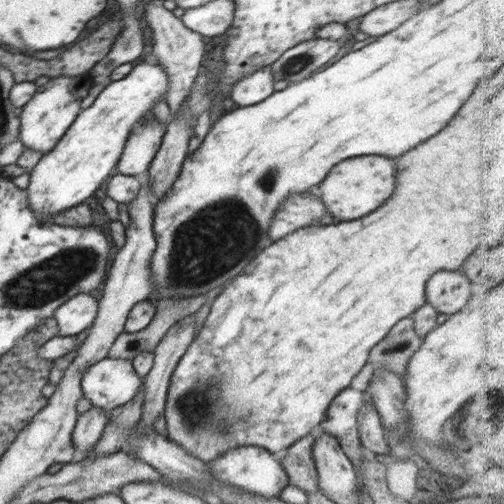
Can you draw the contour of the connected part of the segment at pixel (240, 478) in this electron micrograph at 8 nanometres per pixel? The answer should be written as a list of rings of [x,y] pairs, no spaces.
[[[244,446],[236,450],[228,450],[209,464],[211,474],[222,483],[238,487],[240,491],[262,495],[262,497],[278,497],[282,489],[288,485],[288,476],[281,462],[276,460],[268,449],[258,446]]]

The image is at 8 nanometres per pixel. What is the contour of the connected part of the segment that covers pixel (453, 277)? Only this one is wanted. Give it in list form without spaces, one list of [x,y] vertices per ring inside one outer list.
[[[460,270],[434,273],[424,290],[425,298],[442,318],[456,314],[468,304],[476,288]]]

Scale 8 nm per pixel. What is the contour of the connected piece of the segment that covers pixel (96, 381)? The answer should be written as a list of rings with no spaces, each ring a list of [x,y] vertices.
[[[130,354],[126,360],[101,359],[85,370],[80,384],[93,406],[110,411],[131,402],[141,392],[143,379],[135,372]]]

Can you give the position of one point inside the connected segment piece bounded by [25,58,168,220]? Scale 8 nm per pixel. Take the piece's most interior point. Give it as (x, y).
(66, 176)

